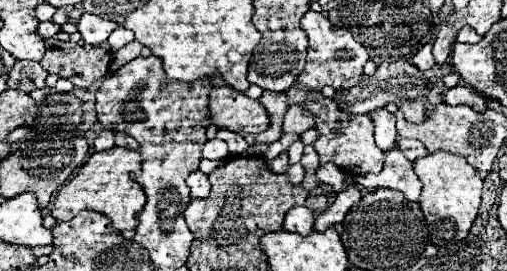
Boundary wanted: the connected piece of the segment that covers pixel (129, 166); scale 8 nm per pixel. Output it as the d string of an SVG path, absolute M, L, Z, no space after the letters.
M114 147L110 151L92 153L90 159L80 167L76 177L58 191L50 215L56 221L70 221L80 211L90 209L90 211L100 211L102 215L106 215L118 231L136 229L138 227L136 215L140 209L144 209L144 203L146 203L144 189L132 177L138 169L140 169L138 151Z

